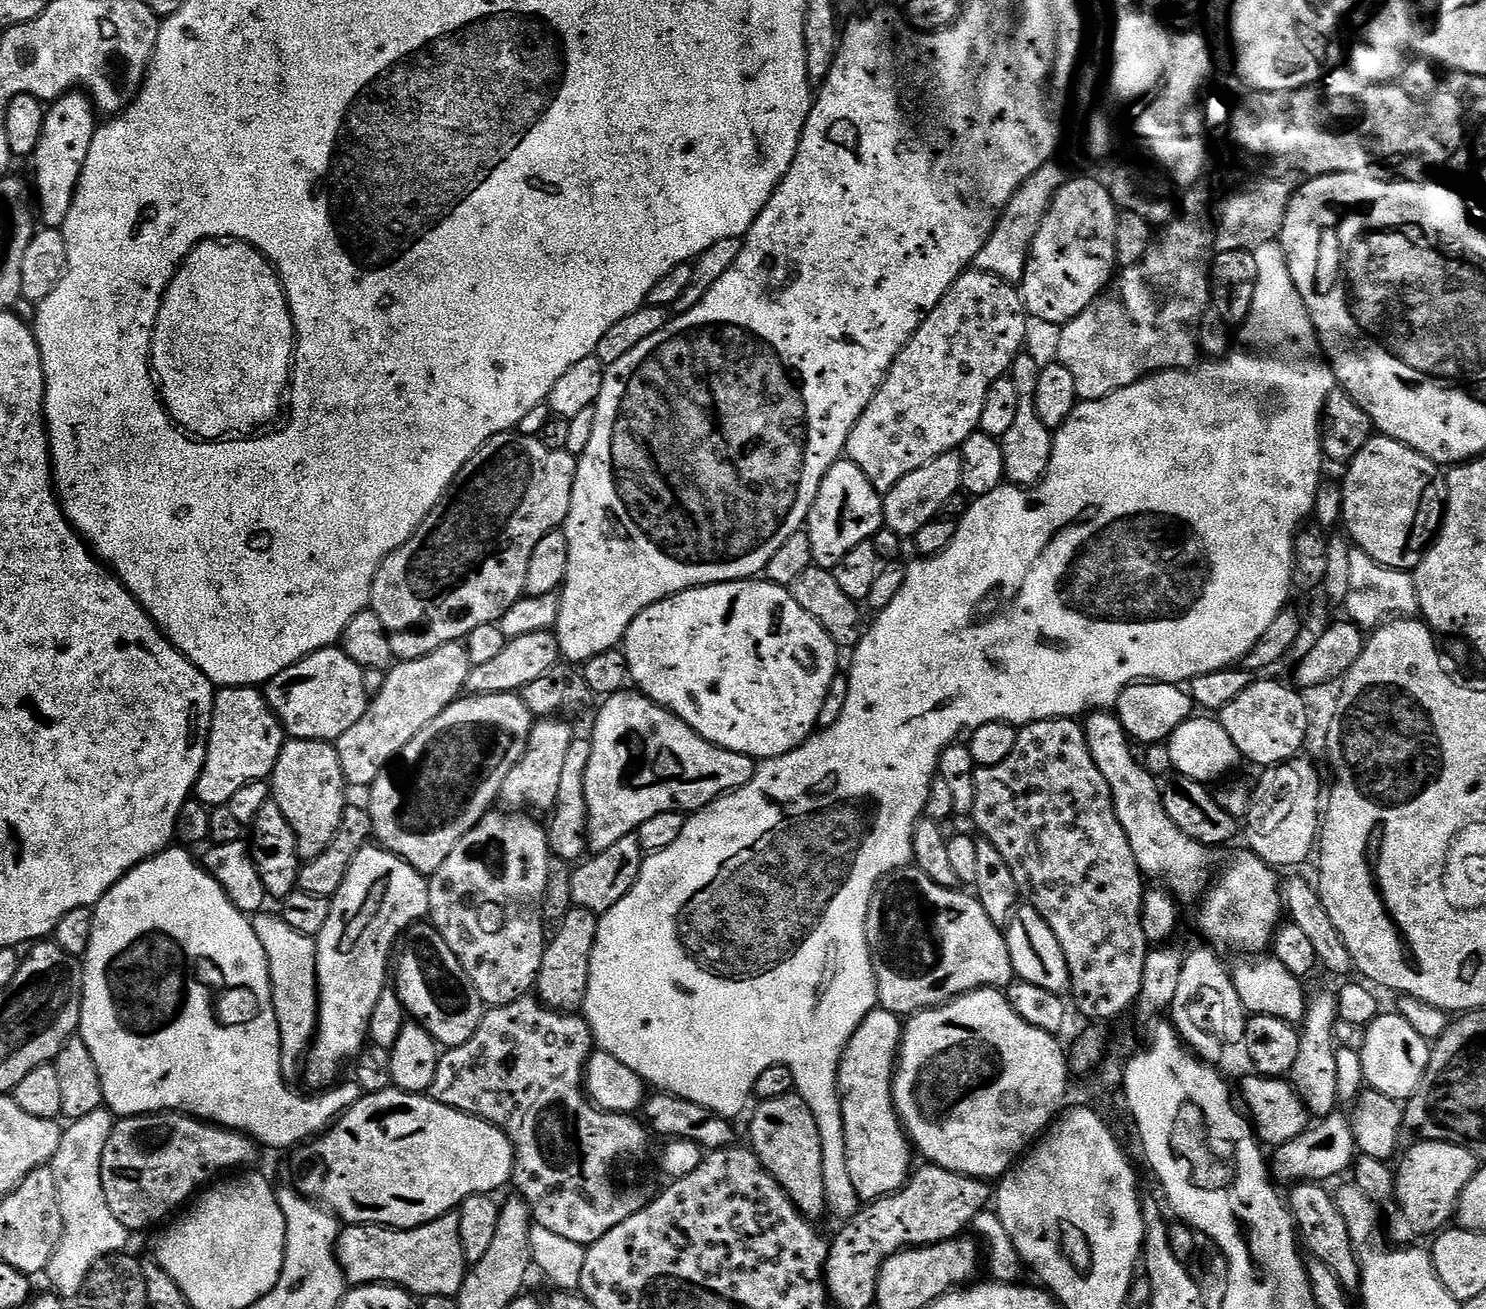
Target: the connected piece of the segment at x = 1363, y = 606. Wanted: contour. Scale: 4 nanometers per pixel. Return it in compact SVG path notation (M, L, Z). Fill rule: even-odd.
M1357 547L1350 552L1350 590L1344 606L1348 610L1347 619L1362 630L1375 630L1393 618L1415 617L1420 610L1412 572L1384 568Z

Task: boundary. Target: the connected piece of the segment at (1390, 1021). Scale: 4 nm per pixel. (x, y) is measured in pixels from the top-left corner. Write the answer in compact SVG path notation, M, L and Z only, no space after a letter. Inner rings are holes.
M1392 1014L1392 1016L1377 1015L1376 1019L1363 1029L1363 1032L1364 1045L1359 1045L1358 1051L1365 1085L1371 1091L1397 1102L1411 1100L1419 1092L1420 1084L1424 1081L1425 1074L1428 1073L1428 1063L1430 1062L1429 1041L1424 1040L1422 1034L1418 1034L1418 1030L1414 1030L1414 1026L1410 1026L1410 1022L1406 1022L1406 1018L1402 1018L1398 1014Z

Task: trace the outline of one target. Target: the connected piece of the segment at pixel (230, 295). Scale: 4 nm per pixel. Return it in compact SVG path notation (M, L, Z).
M215 240L208 248L200 248L200 252L188 260L188 268L180 272L180 280L172 284L168 304L164 304L164 316L160 316L160 332L156 332L156 368L160 368L160 380L164 380L164 392L168 392L168 404L172 404L176 420L184 420L184 424L188 424L192 432L200 432L200 436L232 436L232 432L248 432L248 428L264 424L264 420L276 412L276 404L280 404L280 388L284 388L284 380L288 380L288 352L292 352L292 328L288 328L288 312L284 312L280 284L276 284L276 276L268 272L268 264L264 264L256 252L240 248L240 244L222 244Z

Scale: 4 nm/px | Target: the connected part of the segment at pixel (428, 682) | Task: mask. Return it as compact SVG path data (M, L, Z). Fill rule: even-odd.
M458 643L442 646L434 650L434 654L426 654L417 660L401 660L387 669L382 691L369 699L366 714L362 714L362 718L358 718L358 722L354 722L354 726L334 742L345 781L356 788L371 786L395 761L414 734L430 726L438 714L461 699L468 683L469 667L468 649L463 643Z

